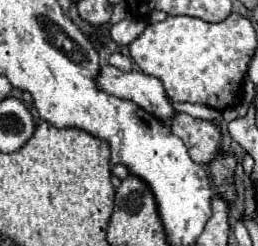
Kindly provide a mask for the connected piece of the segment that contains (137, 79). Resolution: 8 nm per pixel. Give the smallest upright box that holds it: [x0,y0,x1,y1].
[95,65,175,121]

